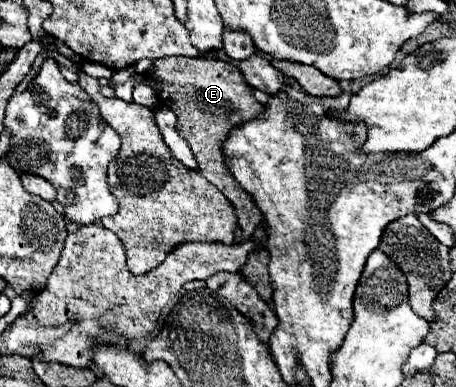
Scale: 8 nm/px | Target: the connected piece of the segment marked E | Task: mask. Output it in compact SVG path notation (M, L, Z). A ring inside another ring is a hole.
M186 56L160 58L152 60L152 68L148 70L148 74L162 80L158 100L162 106L170 108L178 116L178 132L190 144L198 160L200 174L204 174L206 180L214 184L234 206L234 212L242 226L240 242L250 240L254 230L262 224L264 216L256 202L252 200L252 196L244 188L240 188L232 172L228 172L222 160L220 144L224 142L224 136L228 136L228 132L236 128L236 124L244 124L252 120L252 116L260 116L264 106L254 98L242 72L234 64L218 58L186 58Z

